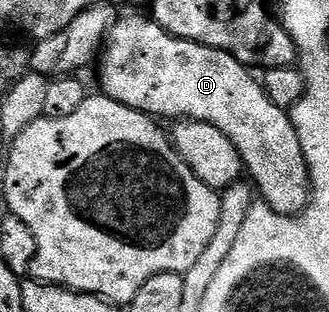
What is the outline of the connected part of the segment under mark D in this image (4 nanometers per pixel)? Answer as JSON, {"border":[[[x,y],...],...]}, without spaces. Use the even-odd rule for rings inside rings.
{"border":[[[141,17],[114,20],[100,50],[100,61],[100,92],[104,96],[157,119],[173,117],[172,119],[202,121],[219,127],[219,131],[223,131],[223,135],[227,135],[227,139],[235,143],[248,180],[255,186],[260,200],[268,208],[284,217],[291,217],[309,204],[309,168],[305,162],[303,147],[299,143],[299,135],[293,126],[292,116],[271,103],[271,99],[265,94],[264,84],[249,74],[252,73],[250,66],[244,65],[227,51],[173,37],[152,19],[145,18],[144,21]]]}

